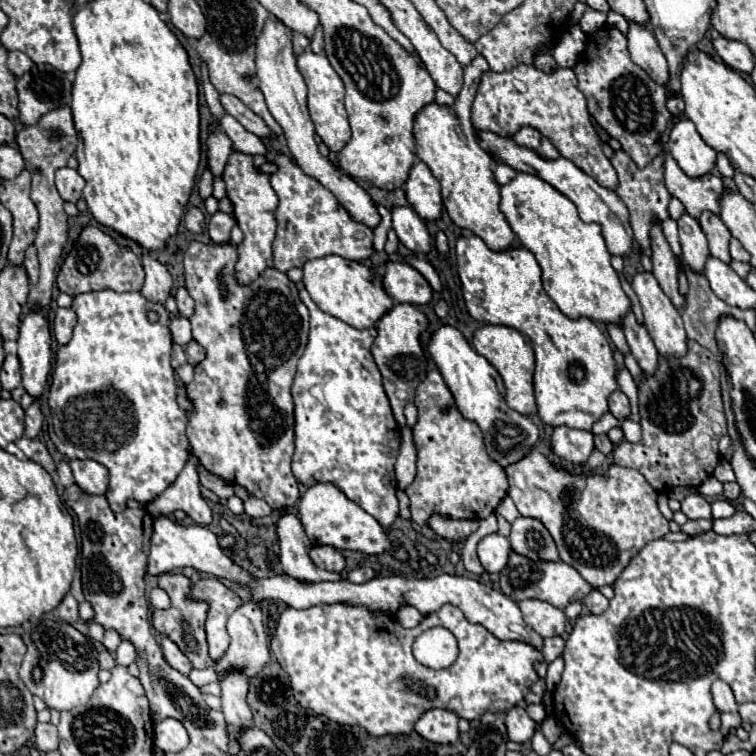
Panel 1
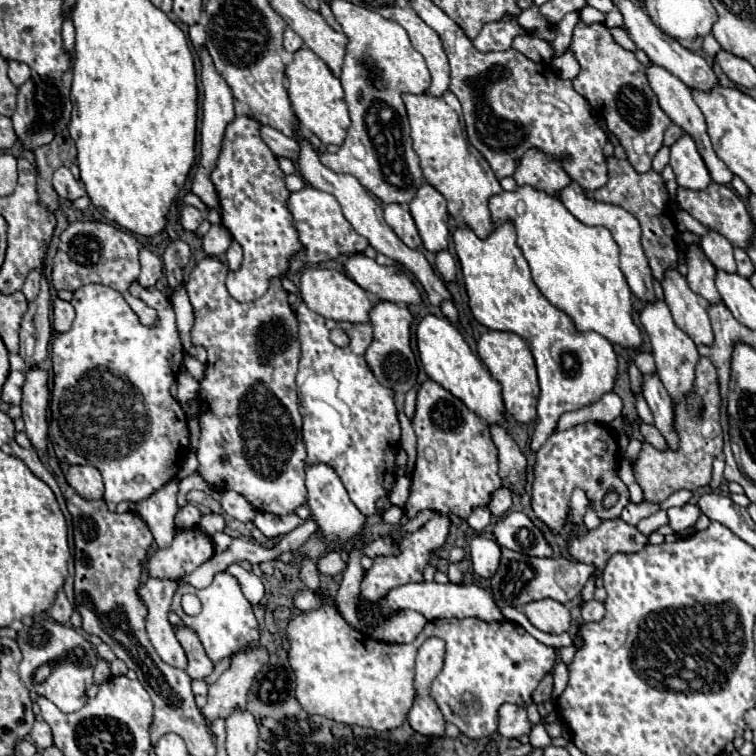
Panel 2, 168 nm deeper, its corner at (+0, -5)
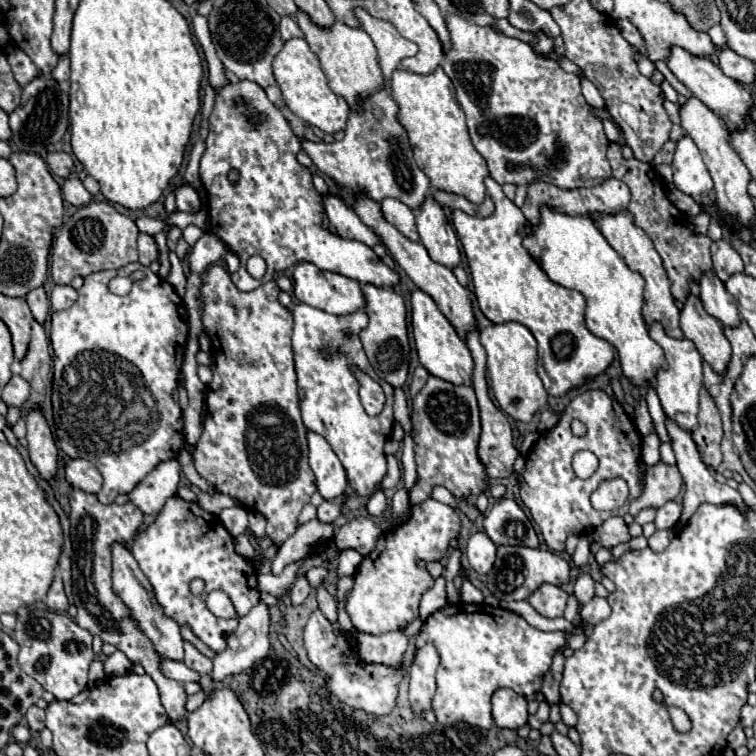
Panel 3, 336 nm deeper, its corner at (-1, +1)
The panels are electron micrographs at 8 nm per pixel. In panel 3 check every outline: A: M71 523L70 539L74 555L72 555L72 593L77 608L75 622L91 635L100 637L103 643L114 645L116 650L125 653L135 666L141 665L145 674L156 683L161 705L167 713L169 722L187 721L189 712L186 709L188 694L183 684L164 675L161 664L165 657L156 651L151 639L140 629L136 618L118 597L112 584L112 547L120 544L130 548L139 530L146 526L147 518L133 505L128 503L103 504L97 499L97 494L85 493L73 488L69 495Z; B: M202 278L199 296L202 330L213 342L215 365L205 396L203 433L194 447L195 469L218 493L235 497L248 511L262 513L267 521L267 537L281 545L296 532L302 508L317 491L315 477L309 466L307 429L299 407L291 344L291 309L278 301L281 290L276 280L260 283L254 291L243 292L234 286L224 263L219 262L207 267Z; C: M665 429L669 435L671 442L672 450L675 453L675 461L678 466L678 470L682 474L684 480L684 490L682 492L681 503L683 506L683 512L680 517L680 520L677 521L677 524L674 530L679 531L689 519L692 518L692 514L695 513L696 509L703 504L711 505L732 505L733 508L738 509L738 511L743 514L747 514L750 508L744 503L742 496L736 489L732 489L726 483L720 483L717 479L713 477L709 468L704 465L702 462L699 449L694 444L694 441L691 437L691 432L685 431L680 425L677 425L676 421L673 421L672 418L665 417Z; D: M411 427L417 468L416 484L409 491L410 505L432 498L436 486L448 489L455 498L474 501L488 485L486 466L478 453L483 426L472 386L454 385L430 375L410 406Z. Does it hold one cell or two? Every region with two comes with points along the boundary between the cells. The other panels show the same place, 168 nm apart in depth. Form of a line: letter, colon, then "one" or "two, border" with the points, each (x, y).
A: one
B: one
C: one
D: one

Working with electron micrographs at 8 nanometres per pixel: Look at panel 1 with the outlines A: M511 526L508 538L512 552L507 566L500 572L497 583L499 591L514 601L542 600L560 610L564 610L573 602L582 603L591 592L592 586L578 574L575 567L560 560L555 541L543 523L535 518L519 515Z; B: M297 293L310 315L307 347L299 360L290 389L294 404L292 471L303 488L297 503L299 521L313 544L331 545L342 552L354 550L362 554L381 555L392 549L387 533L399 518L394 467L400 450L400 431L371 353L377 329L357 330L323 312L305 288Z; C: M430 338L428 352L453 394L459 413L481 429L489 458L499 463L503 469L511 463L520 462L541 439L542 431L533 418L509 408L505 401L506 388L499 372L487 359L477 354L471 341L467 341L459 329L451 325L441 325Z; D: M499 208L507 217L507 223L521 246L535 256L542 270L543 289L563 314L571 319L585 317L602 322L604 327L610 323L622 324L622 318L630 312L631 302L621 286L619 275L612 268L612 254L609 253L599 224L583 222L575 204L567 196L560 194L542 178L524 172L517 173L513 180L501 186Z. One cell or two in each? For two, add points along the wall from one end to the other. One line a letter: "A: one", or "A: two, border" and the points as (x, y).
A: two, border (512, 551), (514, 550), (535, 561), (559, 560)
B: two, border (303, 488), (319, 482), (332, 483), (387, 530)
C: one
D: one

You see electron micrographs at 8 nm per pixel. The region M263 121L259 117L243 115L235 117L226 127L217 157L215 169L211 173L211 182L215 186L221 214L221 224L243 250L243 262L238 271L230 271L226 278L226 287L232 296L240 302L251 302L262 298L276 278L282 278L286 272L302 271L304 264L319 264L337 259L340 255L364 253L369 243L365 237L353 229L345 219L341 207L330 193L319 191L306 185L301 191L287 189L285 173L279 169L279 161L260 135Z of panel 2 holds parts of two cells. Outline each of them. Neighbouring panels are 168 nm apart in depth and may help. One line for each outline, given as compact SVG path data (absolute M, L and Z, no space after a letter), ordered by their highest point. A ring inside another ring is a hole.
M243 115L235 117L226 127L217 157L215 169L211 173L211 182L215 186L221 214L221 224L243 250L243 262L238 271L230 271L226 278L226 287L232 296L240 302L251 302L262 298L276 278L282 278L289 271L291 259L303 250L299 233L294 225L293 214L289 211L288 200L291 191L287 189L285 173L279 169L279 161L260 135L263 121L259 117Z
M306 185L301 191L291 192L287 205L293 214L294 225L303 245L303 250L291 259L289 266L291 273L300 273L304 264L319 264L329 259L335 260L340 255L364 253L365 248L369 246L367 239L359 235L345 219L337 199L330 193Z

